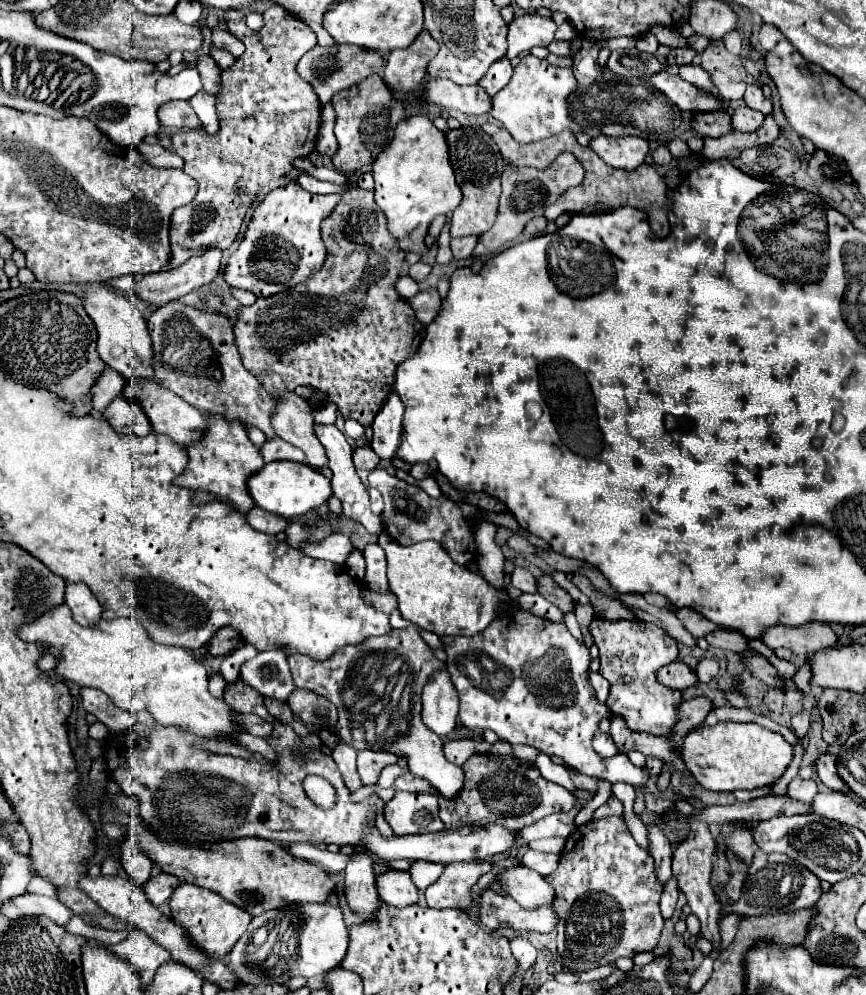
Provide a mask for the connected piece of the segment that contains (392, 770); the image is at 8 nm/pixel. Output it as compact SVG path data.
M398 764L389 765L385 767L379 776L377 785L380 788L385 789L392 787L395 779L400 775L404 774L406 770L408 771L408 768L402 769L401 767L398 766Z

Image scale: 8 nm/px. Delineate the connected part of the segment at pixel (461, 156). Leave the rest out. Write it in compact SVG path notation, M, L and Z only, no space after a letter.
M462 127L456 131L448 131L448 145L450 145L450 163L456 173L456 181L462 189L462 203L452 213L452 237L466 237L466 235L482 235L488 231L496 219L498 197L500 197L500 175L504 171L504 159L500 155L498 145L494 139L484 133L480 127Z

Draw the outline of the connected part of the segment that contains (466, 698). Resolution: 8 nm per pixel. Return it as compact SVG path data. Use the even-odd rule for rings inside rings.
M516 611L512 619L506 619L504 623L500 617L488 625L480 635L472 637L442 637L446 645L446 665L448 673L452 679L452 685L458 691L460 699L460 721L468 729L492 729L502 741L506 743L524 743L532 745L546 755L558 755L564 759L566 765L572 769L590 775L594 779L602 779L608 783L618 783L624 781L634 787L644 787L648 783L648 769L646 767L632 767L630 765L630 775L628 775L628 757L608 757L602 759L594 749L592 749L592 737L594 729L600 723L600 713L596 713L596 693L588 683L588 665L590 665L590 655L588 647L580 645L564 625L550 623L544 619L538 619L530 613ZM552 653L564 653L564 665L548 669L540 669L542 661L548 661Z

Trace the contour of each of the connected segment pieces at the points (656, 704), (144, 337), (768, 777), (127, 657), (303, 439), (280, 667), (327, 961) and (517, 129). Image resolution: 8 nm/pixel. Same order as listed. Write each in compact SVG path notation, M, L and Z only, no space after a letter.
M594 617L590 623L590 635L600 649L600 675L610 681L610 693L606 705L612 715L622 717L626 727L636 733L668 735L678 721L678 705L682 703L682 691L664 687L656 673L660 667L678 659L678 645L658 625L650 621L608 621Z
M92 285L84 295L86 313L92 317L98 331L98 355L100 359L124 375L126 381L158 381L152 365L152 339L140 311L108 285Z
M722 721L714 727L690 731L684 739L680 755L694 779L710 791L756 789L774 783L792 761L792 745L782 735L772 733L756 723Z
M60 605L52 613L46 613L40 621L24 625L20 635L24 641L40 641L48 645L48 651L52 651L56 657L60 649L56 673L78 683L80 687L100 689L120 709L132 715L148 711L158 725L172 725L180 731L204 737L208 741L198 739L196 747L208 753L252 759L254 753L238 741L244 729L234 725L236 711L224 699L216 699L208 691L208 671L204 663L186 649L154 643L138 621L102 619L96 623L96 629L88 629L72 619L72 613L66 605Z
M276 393L274 401L276 413L272 415L272 425L276 429L276 435L304 451L308 467L316 471L328 467L328 457L314 433L310 403L296 393Z
M264 651L240 667L240 677L264 697L286 703L296 689L284 651Z
M332 903L324 905L302 905L300 907L300 925L296 927L300 941L298 941L298 955L302 959L302 977L322 975L340 965L348 949L348 931L342 919L340 907Z
M526 55L514 69L514 75L506 87L502 87L492 97L492 117L502 123L502 127L520 143L534 143L548 139L564 129L572 131L574 135L586 133L592 139L600 135L600 131L594 127L578 125L570 113L568 113L568 97L576 91L576 79L572 75L572 69L562 69L550 65L546 59L536 59L532 55Z

